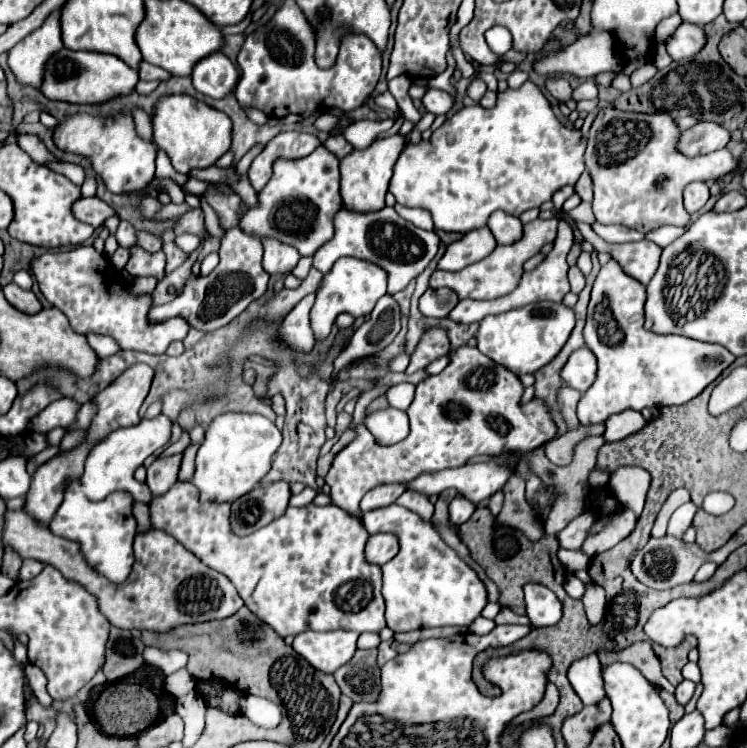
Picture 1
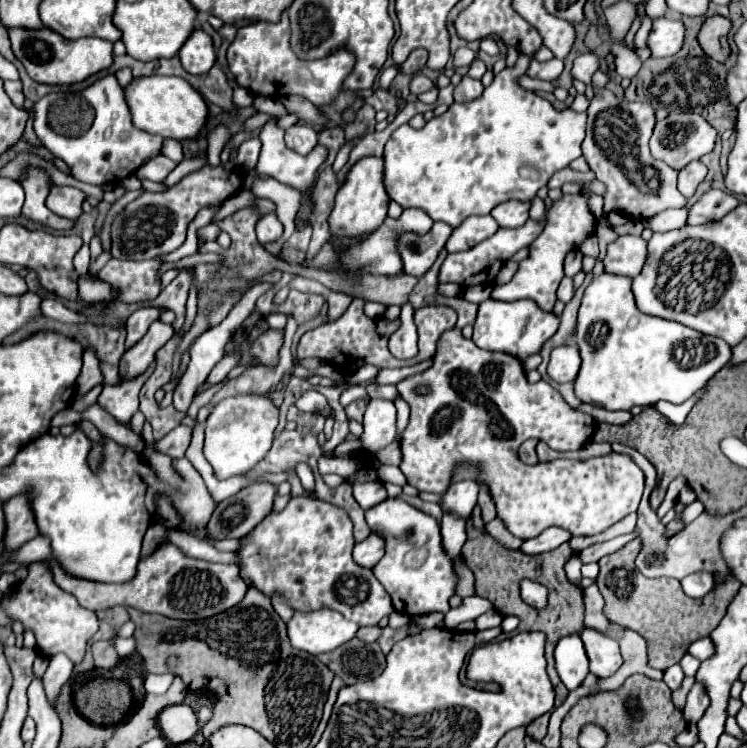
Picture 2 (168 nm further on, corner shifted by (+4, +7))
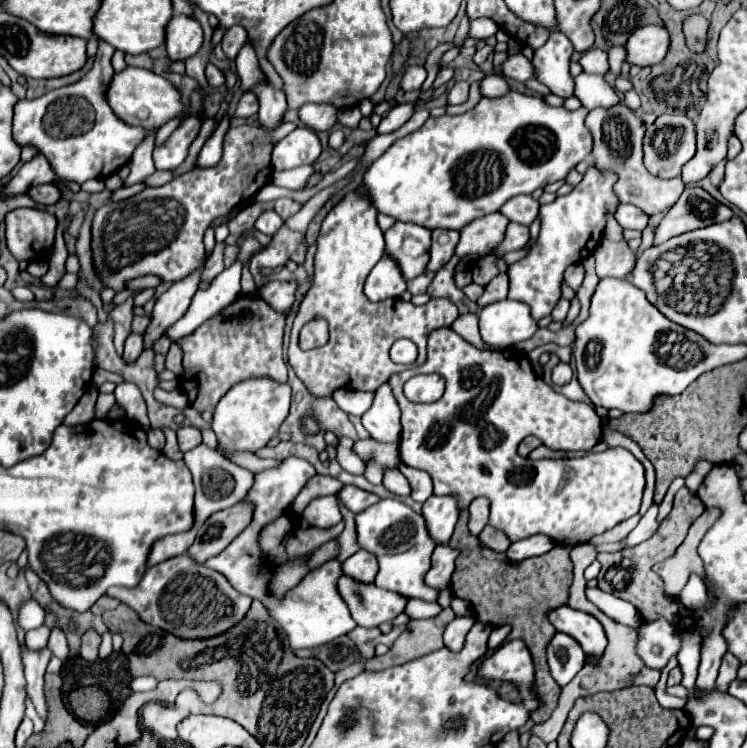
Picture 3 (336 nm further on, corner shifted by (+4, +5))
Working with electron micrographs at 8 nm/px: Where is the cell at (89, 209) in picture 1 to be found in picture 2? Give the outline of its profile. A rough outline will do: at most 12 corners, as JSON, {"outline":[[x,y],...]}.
{"outline":[[54,186],[46,200],[58,216],[76,220],[86,194],[70,186]]}

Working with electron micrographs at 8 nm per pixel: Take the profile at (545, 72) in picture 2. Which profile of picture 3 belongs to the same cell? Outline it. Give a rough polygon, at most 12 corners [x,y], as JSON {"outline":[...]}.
{"outline":[[520,52],[500,66],[502,76],[526,82],[534,78],[530,60]]}

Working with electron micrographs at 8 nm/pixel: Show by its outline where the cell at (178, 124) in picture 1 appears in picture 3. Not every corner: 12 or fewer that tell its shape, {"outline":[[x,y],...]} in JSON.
{"outline":[[126,66],[106,88],[122,122],[160,128],[184,108],[152,70]]}

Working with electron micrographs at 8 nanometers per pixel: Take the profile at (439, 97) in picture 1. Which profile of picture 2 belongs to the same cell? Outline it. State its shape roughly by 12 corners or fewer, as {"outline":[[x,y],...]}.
{"outline":[[416,74],[410,84],[412,94],[434,88],[434,82],[424,74]]}

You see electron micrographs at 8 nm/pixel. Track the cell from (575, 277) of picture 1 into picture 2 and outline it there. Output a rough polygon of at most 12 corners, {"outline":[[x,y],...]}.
{"outline":[[564,276],[558,300],[568,302],[574,296],[572,278]]}

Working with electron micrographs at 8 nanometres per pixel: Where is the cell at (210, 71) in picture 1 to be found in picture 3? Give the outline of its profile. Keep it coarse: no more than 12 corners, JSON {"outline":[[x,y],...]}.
{"outline":[[192,16],[166,24],[170,60],[186,60],[202,46],[202,28]]}

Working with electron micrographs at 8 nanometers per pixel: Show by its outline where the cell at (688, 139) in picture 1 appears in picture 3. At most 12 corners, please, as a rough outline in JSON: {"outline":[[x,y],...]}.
{"outline":[[664,114],[646,128],[644,166],[674,178],[694,156],[694,122]]}

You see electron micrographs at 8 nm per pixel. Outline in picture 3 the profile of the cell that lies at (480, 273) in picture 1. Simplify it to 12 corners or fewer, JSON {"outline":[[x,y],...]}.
{"outline":[[510,222],[498,256],[520,250],[530,240],[528,228]]}

